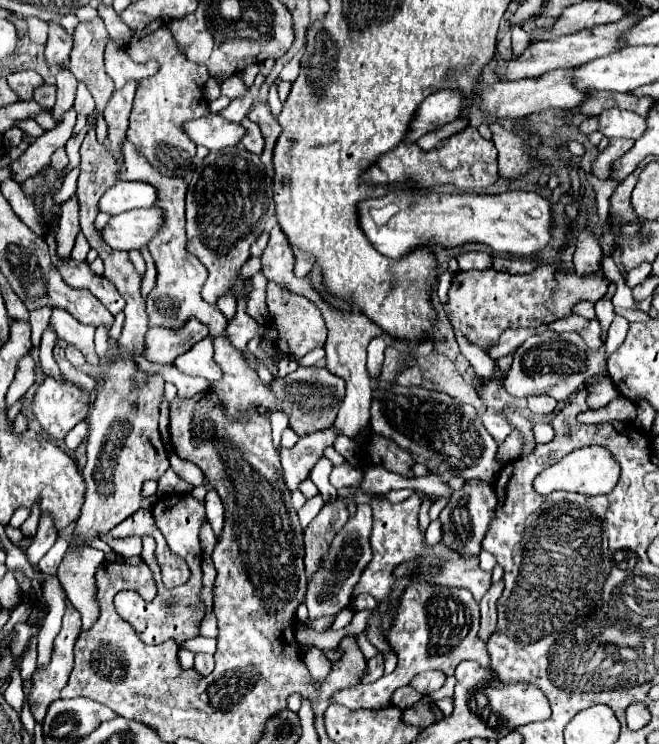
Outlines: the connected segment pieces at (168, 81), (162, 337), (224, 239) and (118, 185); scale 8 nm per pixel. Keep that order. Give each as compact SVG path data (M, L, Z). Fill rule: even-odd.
M156 17L142 31L134 29L132 39L126 45L126 53L136 63L146 63L150 59L158 61L158 73L138 81L134 107L130 113L128 141L154 165L154 167L186 167L196 155L196 145L184 133L184 121L212 115L208 101L204 97L204 83L208 79L206 65L198 65L186 57L172 37L168 17Z
M192 319L188 325L180 331L172 329L148 329L144 339L144 357L152 363L172 363L174 357L186 353L196 341L204 339L204 325L200 321Z
M244 145L210 151L198 171L192 173L186 195L186 233L188 251L196 255L208 269L202 297L216 303L216 297L234 285L240 293L242 283L236 283L242 263L250 257L250 245L264 233L268 219L274 215L272 179L260 161L260 155L250 153Z
M116 181L98 201L100 211L110 215L124 213L138 207L152 207L158 201L154 185L144 181Z

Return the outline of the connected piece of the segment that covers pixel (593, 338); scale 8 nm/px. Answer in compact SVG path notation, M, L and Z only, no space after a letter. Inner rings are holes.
M592 319L590 321L590 327L586 329L586 331L580 331L580 335L584 337L584 341L586 341L586 345L590 349L597 350L602 345L604 345L604 341L602 341L602 327L600 327L600 321L598 319Z

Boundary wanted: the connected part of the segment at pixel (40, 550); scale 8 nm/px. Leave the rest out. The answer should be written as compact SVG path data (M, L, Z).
M48 517L48 521L42 521L42 523L38 525L36 539L34 539L32 545L26 549L26 551L28 551L26 557L28 557L28 561L30 561L33 566L38 565L40 557L54 545L56 537L58 537L58 531L52 527L52 519L50 519L50 517Z

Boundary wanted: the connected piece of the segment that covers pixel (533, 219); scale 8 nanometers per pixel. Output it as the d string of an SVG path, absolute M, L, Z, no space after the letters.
M506 191L500 195L484 195L484 193L462 193L462 195L446 195L446 193L388 193L380 199L367 199L360 205L360 227L372 245L384 253L386 257L402 257L418 245L432 243L442 247L456 247L464 243L484 243L498 253L510 253L518 257L534 257L538 255L552 239L554 219L552 219L552 201L536 191Z

